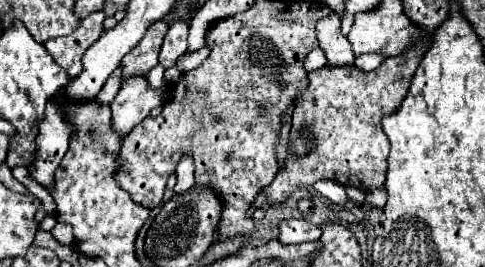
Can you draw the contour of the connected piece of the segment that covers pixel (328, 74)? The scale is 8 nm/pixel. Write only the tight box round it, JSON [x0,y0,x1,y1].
[253,44,427,208]

